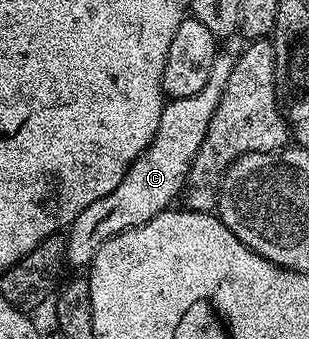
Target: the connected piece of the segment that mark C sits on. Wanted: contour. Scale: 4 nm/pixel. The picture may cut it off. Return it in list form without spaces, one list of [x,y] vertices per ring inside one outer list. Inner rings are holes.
[[[241,37],[228,38],[224,44],[225,52],[220,52],[214,58],[208,84],[204,84],[201,92],[187,98],[171,98],[163,105],[160,124],[149,148],[130,165],[124,180],[120,180],[120,184],[116,184],[116,188],[112,188],[108,196],[100,196],[96,204],[88,204],[88,208],[84,208],[84,212],[80,212],[80,216],[76,216],[74,223],[69,226],[66,261],[71,267],[89,267],[96,252],[109,238],[115,238],[125,230],[137,226],[146,227],[158,214],[167,213],[173,207],[170,205],[177,194],[179,197],[183,193],[192,160],[196,160],[212,116],[224,96],[228,76],[232,76],[235,56],[241,55],[243,49],[244,42]],[[226,50],[234,55],[226,54]]]

